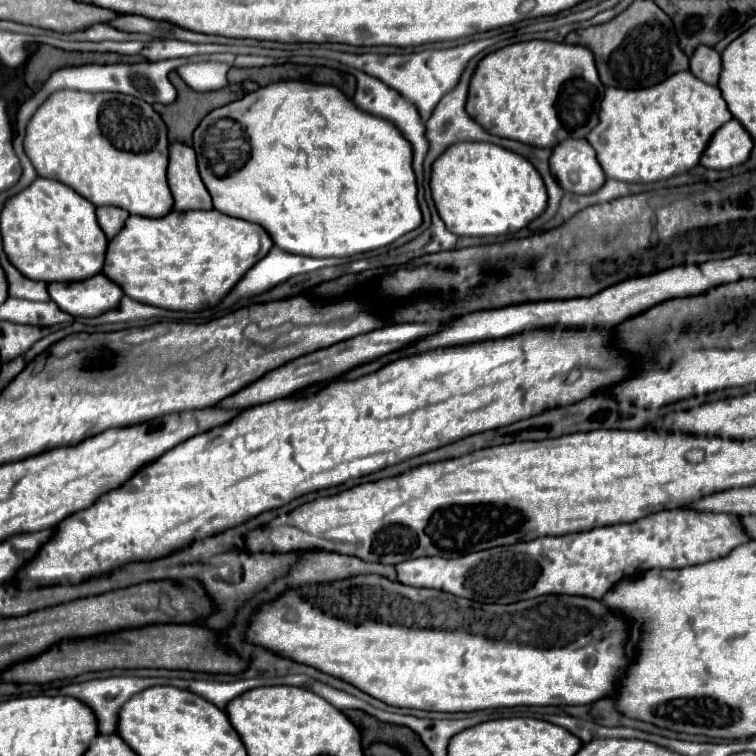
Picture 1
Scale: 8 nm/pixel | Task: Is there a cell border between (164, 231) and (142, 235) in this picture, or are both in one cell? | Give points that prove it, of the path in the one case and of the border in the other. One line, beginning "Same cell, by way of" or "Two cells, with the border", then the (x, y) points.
Same cell, by way of (157, 224)

